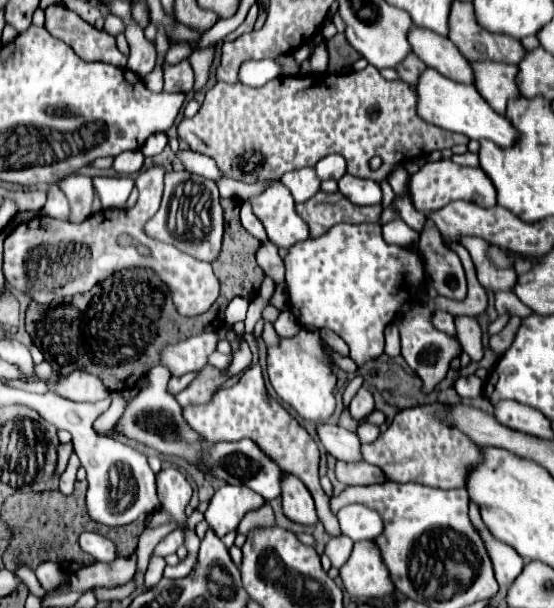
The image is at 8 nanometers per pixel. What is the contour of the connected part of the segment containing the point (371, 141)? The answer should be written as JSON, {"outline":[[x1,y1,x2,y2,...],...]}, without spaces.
{"outline":[[373,65,347,75,329,73,329,83,325,73,307,77,277,77,259,89,249,85,227,85,219,81,207,91,199,113,191,119,183,119,177,125,177,133,191,151,209,155,227,177,243,183,281,179,287,171,313,167,319,159,331,153,345,157,349,175,381,181,397,163,413,161,415,157,427,157,437,149,451,149,453,145,469,143,469,139,463,135,423,121,417,113,417,99,419,97,411,85,405,81,383,79,379,69]]}

